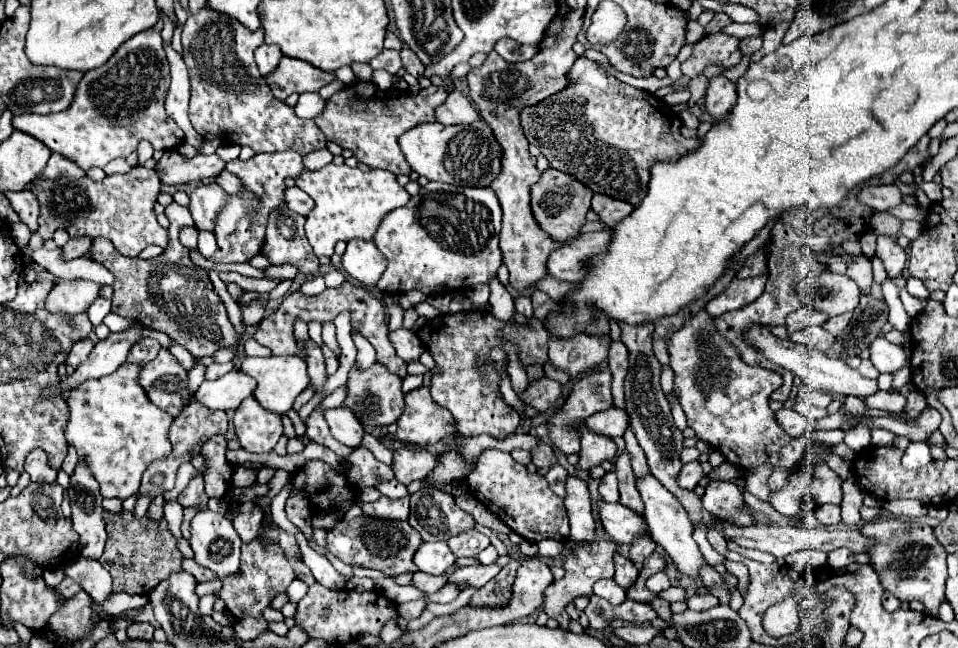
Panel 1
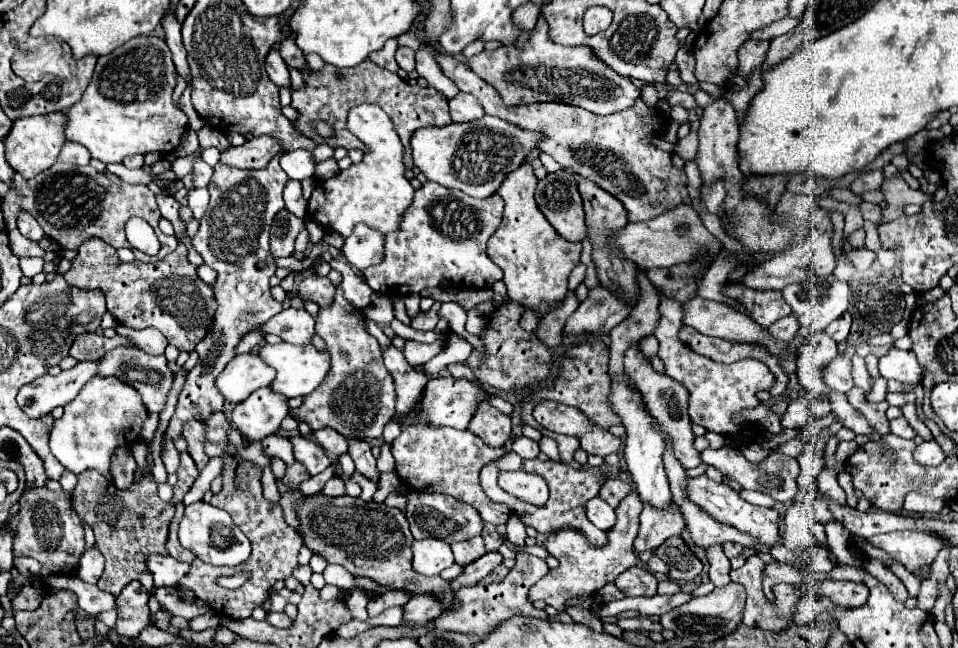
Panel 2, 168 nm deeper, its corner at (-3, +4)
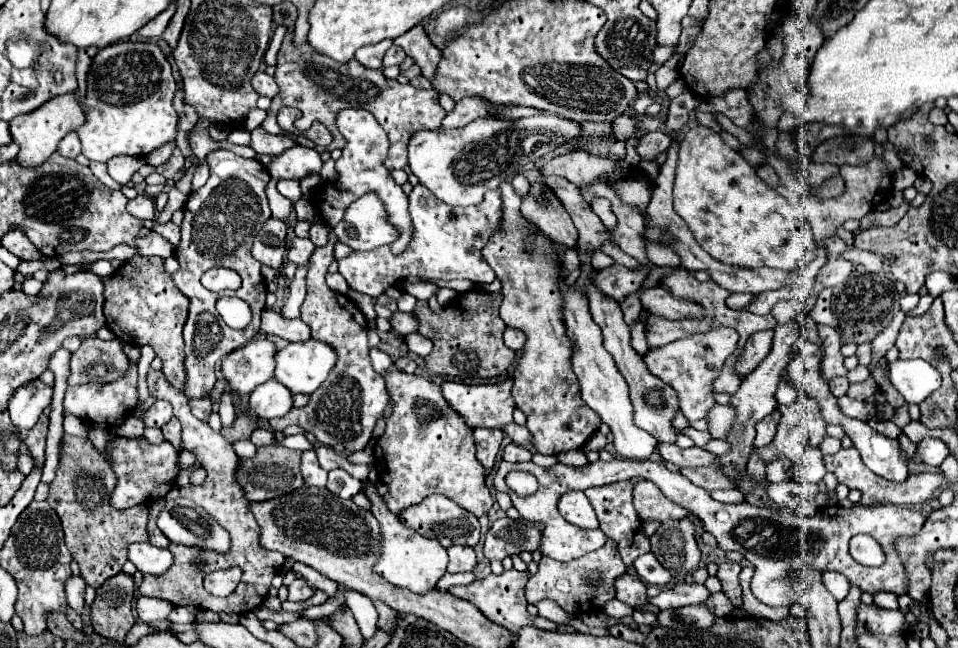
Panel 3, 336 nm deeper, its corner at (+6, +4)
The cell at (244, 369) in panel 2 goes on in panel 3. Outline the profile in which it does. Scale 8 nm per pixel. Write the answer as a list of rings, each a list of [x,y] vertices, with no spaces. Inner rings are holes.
[[[259,336],[241,350],[225,356],[223,374],[227,378],[227,386],[237,394],[247,394],[259,384],[271,380],[275,370],[275,352],[275,344],[265,336]]]

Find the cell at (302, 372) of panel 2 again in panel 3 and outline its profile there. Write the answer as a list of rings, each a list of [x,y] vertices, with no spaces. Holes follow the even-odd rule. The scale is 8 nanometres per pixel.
[[[303,340],[279,350],[275,378],[293,394],[313,394],[337,364],[337,352],[321,340]]]

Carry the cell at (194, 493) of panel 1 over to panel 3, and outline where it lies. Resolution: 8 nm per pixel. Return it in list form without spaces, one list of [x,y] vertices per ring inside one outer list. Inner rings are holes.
[[[113,438],[107,446],[107,456],[117,476],[117,484],[111,492],[109,504],[117,510],[125,510],[135,504],[145,504],[147,500],[163,498],[173,488],[175,478],[179,474],[179,452],[169,446],[169,442],[149,444],[145,438]]]

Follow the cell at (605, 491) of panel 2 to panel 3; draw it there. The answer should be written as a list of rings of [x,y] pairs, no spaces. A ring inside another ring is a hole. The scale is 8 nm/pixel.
[[[625,480],[625,482],[615,482],[615,484],[607,484],[607,486],[599,486],[599,488],[585,490],[585,496],[589,498],[589,502],[591,502],[591,506],[593,506],[595,514],[597,514],[599,530],[609,540],[615,542],[615,546],[617,546],[617,550],[621,554],[621,560],[627,566],[631,566],[637,556],[647,554],[651,550],[649,538],[643,532],[643,522],[637,516],[635,506],[633,506],[633,486],[635,484],[631,480]]]

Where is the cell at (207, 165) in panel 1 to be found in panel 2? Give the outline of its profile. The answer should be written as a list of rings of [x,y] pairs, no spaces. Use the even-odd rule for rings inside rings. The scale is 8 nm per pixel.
[[[250,138],[242,146],[230,146],[220,154],[220,162],[226,166],[234,168],[244,168],[244,170],[258,170],[268,166],[268,162],[282,152],[282,146],[274,142],[274,138]]]

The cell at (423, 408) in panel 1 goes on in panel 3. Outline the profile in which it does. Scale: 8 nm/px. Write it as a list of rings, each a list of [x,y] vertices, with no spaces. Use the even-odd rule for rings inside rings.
[[[507,378],[499,384],[465,386],[457,382],[445,382],[441,386],[443,396],[453,410],[467,418],[469,426],[473,428],[501,428],[513,422],[515,402],[511,398],[511,388],[513,378]]]

